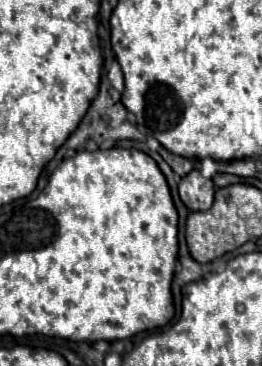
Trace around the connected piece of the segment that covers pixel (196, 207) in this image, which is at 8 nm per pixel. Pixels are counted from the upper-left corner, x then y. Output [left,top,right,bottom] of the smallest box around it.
[178,169,216,211]

